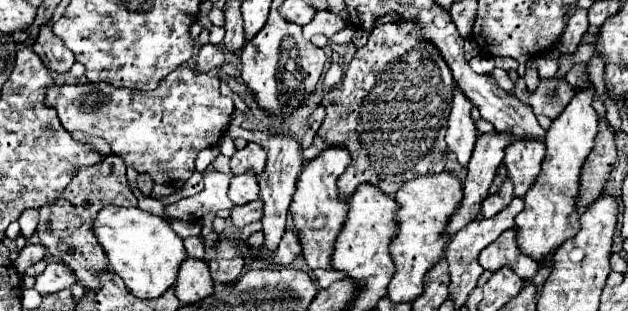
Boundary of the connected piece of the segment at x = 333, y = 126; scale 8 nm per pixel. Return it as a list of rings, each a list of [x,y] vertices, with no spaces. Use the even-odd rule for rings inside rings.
[[[415,22],[377,26],[367,44],[355,52],[343,80],[321,100],[327,116],[313,144],[303,150],[303,160],[309,162],[327,146],[347,148],[351,162],[337,182],[343,200],[359,184],[373,184],[385,194],[395,194],[411,178],[447,170],[445,130],[455,82],[437,48],[423,40],[419,30]]]

